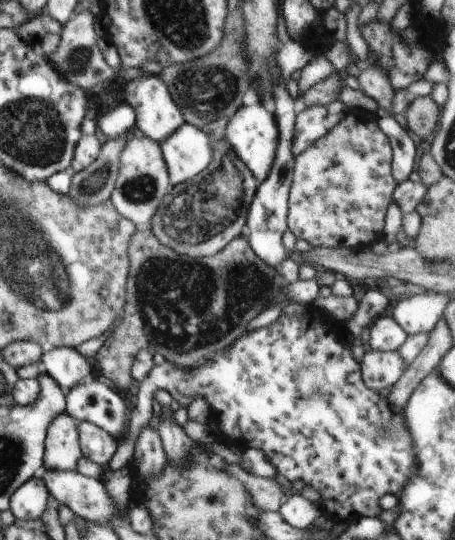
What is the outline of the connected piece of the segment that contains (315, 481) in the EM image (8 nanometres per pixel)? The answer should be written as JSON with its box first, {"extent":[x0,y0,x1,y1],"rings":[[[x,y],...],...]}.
{"extent":[108,312,415,523],"rings":[[[307,312],[297,317],[297,315],[285,315],[282,313],[279,319],[275,323],[271,323],[269,327],[261,327],[251,331],[249,335],[238,338],[229,348],[225,351],[221,351],[218,355],[215,355],[214,359],[207,359],[203,363],[196,365],[192,368],[177,369],[169,362],[164,362],[161,365],[154,365],[153,369],[147,373],[147,377],[140,382],[139,391],[137,395],[132,397],[132,409],[130,412],[130,419],[128,424],[128,431],[126,437],[119,440],[119,445],[115,455],[113,455],[111,462],[108,464],[112,472],[118,471],[123,467],[130,465],[133,453],[135,453],[135,443],[141,433],[141,430],[149,425],[153,414],[156,413],[157,406],[155,404],[155,394],[159,389],[165,389],[165,391],[171,394],[171,397],[175,401],[179,402],[182,407],[188,408],[193,404],[193,399],[197,397],[203,397],[207,401],[209,408],[212,412],[213,419],[217,420],[221,426],[221,433],[225,435],[226,442],[233,444],[240,444],[241,448],[254,448],[261,449],[267,459],[273,463],[273,467],[277,469],[277,474],[285,477],[289,482],[304,481],[309,487],[313,487],[321,494],[321,503],[326,507],[325,509],[341,518],[342,522],[353,523],[361,517],[378,517],[383,511],[379,507],[379,499],[388,493],[398,497],[401,495],[401,491],[405,489],[409,477],[413,475],[413,469],[415,468],[415,455],[413,455],[413,441],[411,441],[411,435],[409,435],[409,429],[405,427],[405,419],[397,411],[393,411],[392,407],[389,407],[389,401],[385,397],[381,397],[379,392],[375,392],[369,387],[365,386],[362,379],[362,372],[360,363],[355,361],[350,349],[347,349],[342,341],[338,338],[338,335],[334,333],[327,333],[325,341],[318,339],[315,334],[315,330],[311,327],[311,321]]]}

